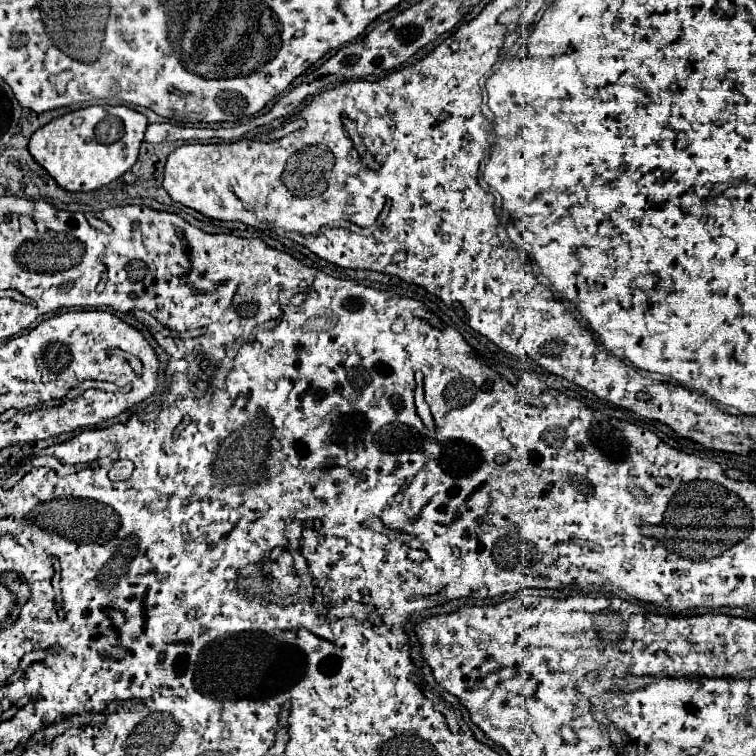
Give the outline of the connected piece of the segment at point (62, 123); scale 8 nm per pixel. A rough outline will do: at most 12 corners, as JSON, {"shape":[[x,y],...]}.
{"shape":[[87,106],[29,152],[61,188],[91,192],[135,164],[147,118]]}

